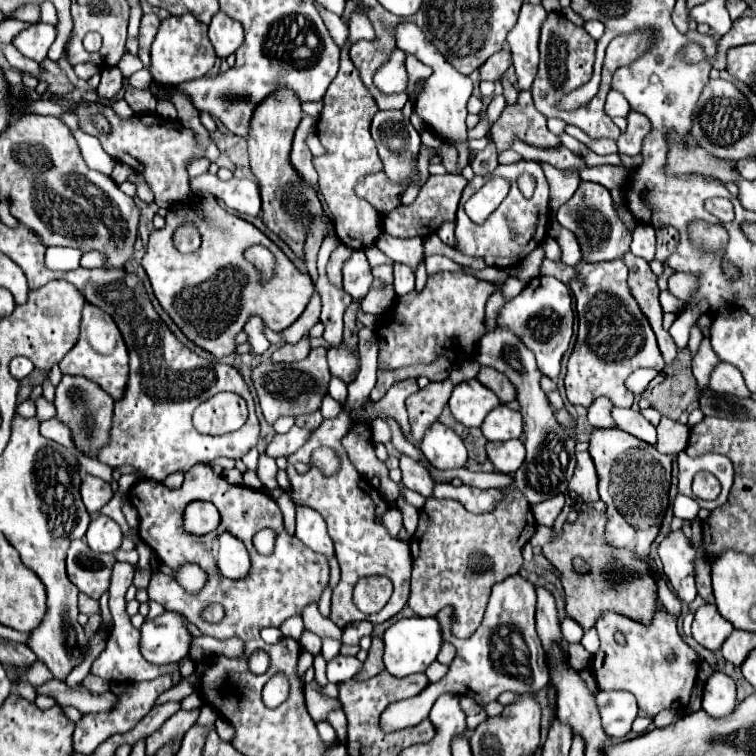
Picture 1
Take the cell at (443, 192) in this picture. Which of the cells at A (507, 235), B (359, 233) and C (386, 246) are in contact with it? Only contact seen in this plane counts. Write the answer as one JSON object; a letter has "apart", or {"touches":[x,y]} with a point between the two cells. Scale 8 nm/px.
{"A":{"touches":[459,201]},"B":{"touches":[383,224]},"C":{"touches":[403,237]}}

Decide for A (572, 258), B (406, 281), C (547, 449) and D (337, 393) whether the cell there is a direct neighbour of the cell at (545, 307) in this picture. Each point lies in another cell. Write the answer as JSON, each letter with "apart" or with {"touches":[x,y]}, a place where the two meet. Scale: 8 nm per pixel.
{"A":"apart","B":"apart","C":{"touches":[524,346]},"D":"apart"}

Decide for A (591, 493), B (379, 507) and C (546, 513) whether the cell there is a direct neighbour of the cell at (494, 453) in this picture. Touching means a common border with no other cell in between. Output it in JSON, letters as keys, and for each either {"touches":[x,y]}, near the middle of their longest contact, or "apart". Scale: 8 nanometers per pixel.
{"A":"apart","B":"apart","C":"apart"}

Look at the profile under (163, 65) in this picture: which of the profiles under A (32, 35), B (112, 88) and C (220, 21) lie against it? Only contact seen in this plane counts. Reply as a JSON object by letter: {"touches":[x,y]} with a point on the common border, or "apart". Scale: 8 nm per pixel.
{"A":"apart","B":"apart","C":{"touches":[211,42]}}

